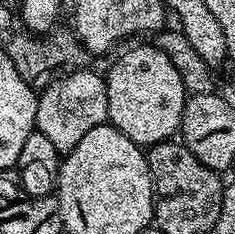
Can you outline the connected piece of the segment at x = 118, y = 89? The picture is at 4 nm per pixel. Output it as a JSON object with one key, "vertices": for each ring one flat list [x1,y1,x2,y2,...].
{"vertices":[[150,44,150,46,135,46,132,50,125,51,124,54,112,64,111,71,106,71,105,81,107,84,107,122,110,123,110,125,115,126,125,136,129,136,129,140,133,140,138,146,144,148,154,148,160,144,166,143,168,140,174,139,176,135,180,133,183,124,183,109,187,103,189,93,182,84,180,73,177,72,173,66,173,60,171,60,165,52,159,50,157,45]]}

